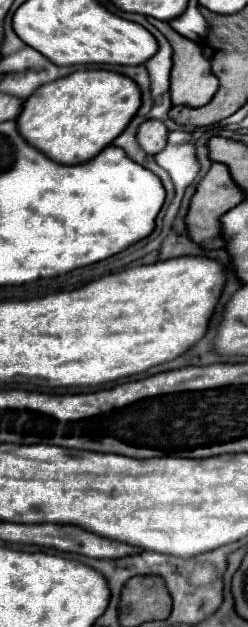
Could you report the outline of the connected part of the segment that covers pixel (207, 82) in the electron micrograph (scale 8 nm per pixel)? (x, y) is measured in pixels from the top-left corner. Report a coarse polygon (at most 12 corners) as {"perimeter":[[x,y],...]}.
{"perimeter":[[148,19],[172,45],[172,103],[204,107],[218,79],[198,43]]}

